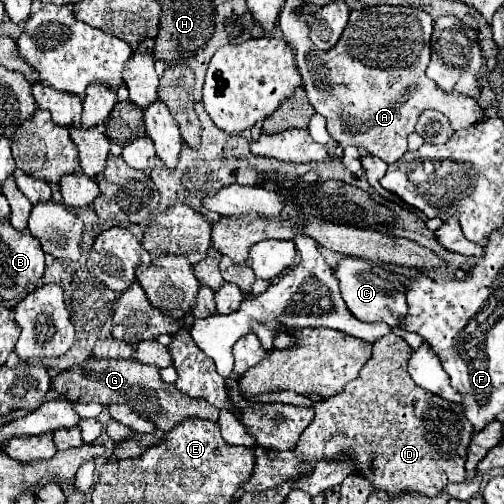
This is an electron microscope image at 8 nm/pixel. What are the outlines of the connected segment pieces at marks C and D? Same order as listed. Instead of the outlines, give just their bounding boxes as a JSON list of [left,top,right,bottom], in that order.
[[334,258,408,328],[240,332,472,498]]

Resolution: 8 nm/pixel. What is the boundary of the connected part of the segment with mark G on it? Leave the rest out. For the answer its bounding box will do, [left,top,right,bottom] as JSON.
[52,358,218,432]

